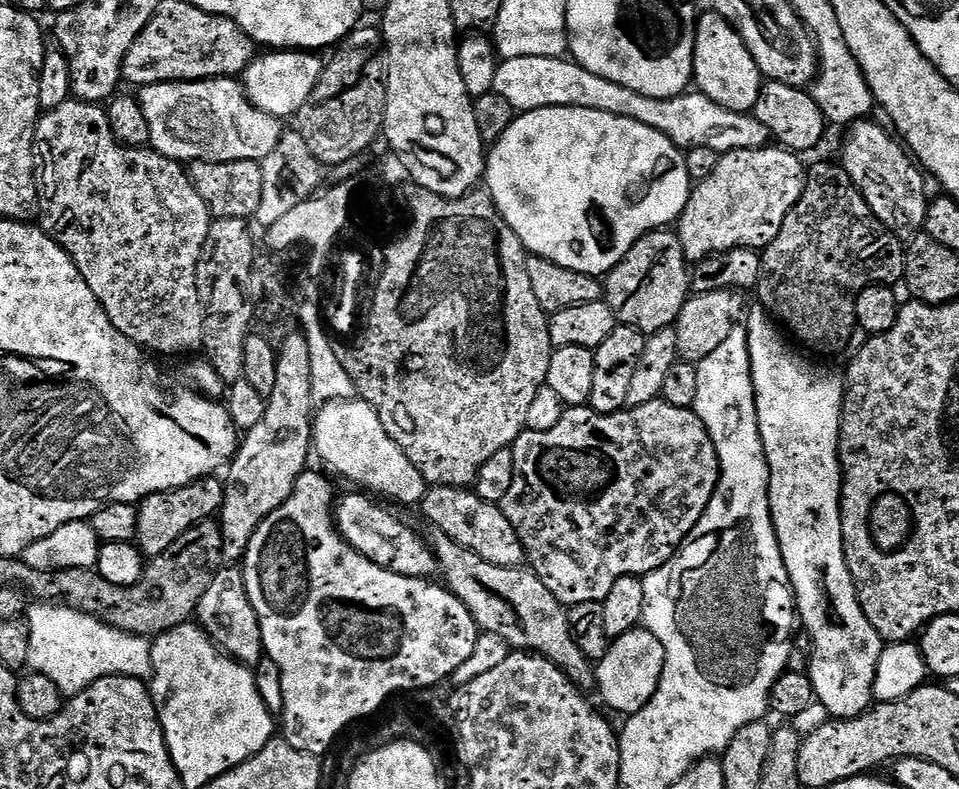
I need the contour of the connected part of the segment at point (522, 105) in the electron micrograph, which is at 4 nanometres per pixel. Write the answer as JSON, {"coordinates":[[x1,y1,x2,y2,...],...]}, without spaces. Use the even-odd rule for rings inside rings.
{"coordinates":[[527,56,501,59,496,66,492,91,502,94,502,98,506,98,506,102,510,102,517,113,543,108,585,108,602,110,618,118,630,118,634,122,642,122,642,126,658,130,681,150,707,146,709,150,723,154,756,148,758,144,755,115,726,110,726,106,718,106,718,102,706,98,699,90,689,90,683,96,665,100,646,98,646,94,638,94,638,90,626,90,626,86,610,82,610,78,598,78,598,74,590,74,590,70,571,58]]}

